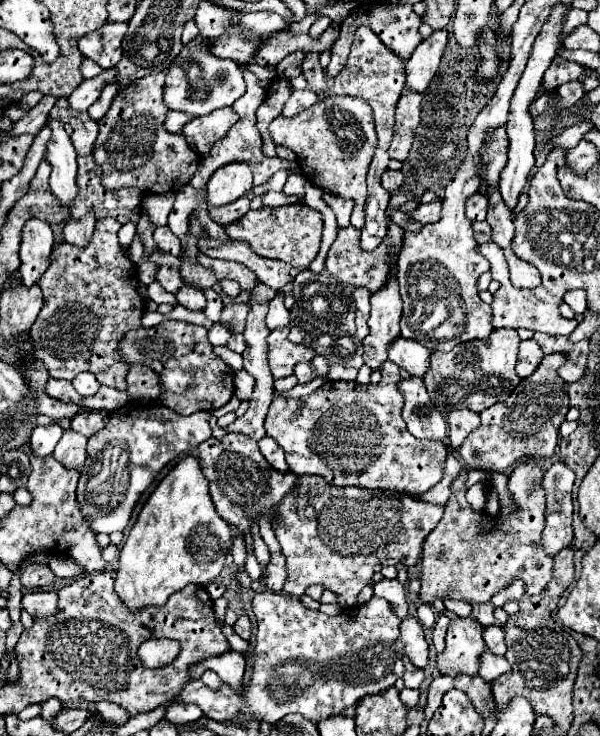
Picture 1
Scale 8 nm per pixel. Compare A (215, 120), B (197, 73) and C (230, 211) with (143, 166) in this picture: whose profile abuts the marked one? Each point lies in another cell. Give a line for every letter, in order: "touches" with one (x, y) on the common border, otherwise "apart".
A: touches (191, 146)
B: touches (163, 91)
C: apart

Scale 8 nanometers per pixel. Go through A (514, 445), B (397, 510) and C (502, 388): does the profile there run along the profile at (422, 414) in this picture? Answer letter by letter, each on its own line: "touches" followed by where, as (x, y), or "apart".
A: apart
B: apart
C: touches (430, 398)

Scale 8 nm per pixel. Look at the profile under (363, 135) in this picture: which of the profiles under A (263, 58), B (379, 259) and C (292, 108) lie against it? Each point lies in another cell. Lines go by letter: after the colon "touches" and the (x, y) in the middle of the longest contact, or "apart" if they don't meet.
A: apart
B: touches (354, 226)
C: touches (302, 110)

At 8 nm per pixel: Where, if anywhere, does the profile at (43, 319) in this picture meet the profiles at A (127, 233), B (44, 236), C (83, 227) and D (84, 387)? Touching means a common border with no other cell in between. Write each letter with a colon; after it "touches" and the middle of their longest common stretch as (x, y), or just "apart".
A: touches (118, 240)
B: touches (49, 264)
C: touches (88, 241)
D: touches (91, 373)

